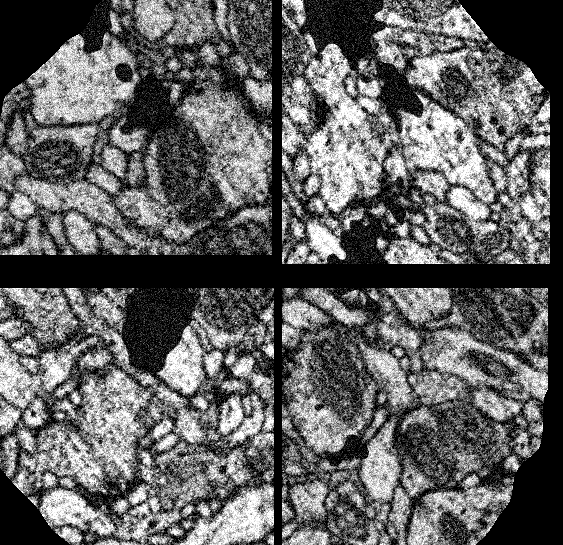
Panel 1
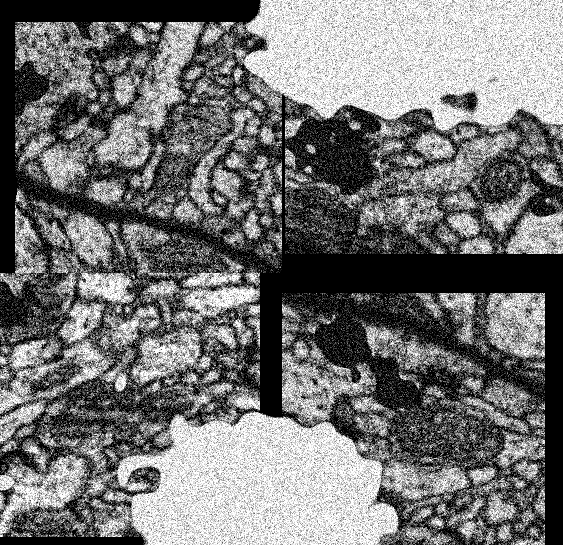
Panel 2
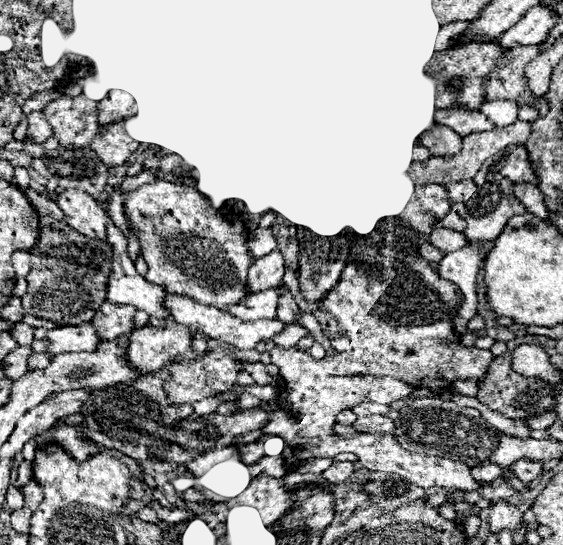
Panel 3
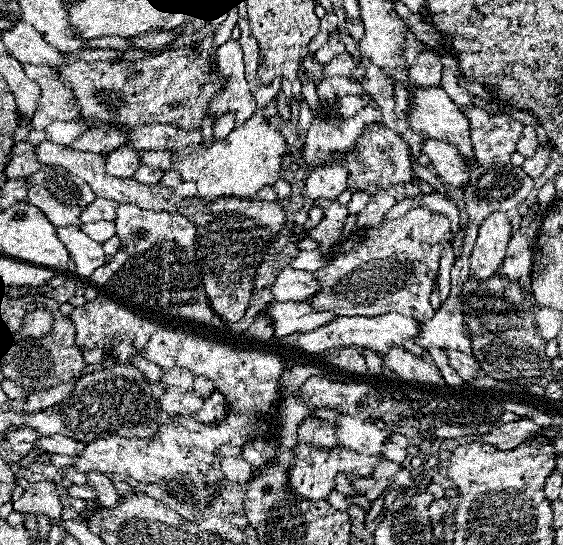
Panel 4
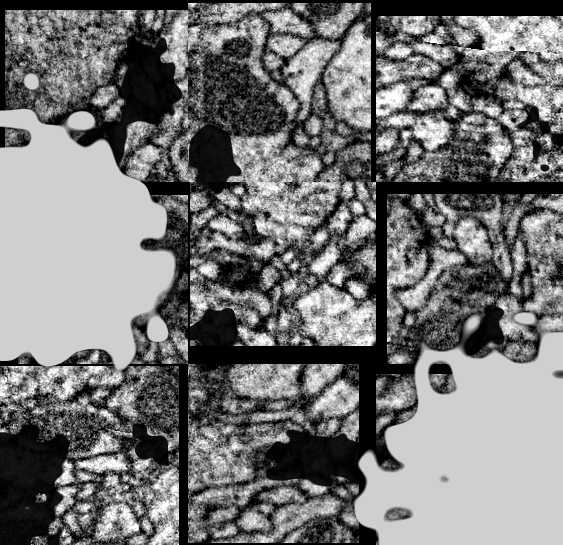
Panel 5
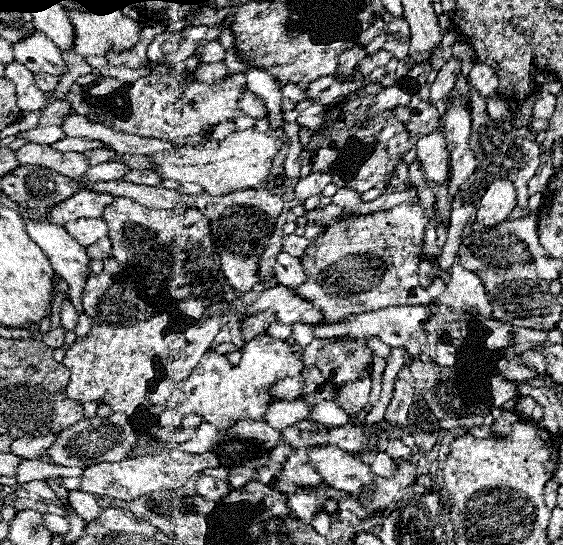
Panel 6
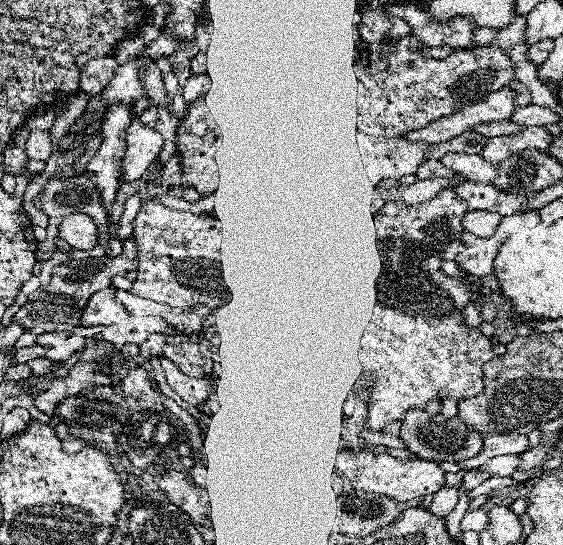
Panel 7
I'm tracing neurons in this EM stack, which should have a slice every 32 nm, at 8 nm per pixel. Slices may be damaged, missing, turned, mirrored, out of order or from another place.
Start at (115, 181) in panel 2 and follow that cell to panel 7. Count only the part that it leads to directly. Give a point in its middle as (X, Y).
(142, 147)

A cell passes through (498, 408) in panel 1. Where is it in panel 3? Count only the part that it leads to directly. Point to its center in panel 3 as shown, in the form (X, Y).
(70, 339)

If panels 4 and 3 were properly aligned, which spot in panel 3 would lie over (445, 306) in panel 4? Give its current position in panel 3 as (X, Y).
(132, 269)

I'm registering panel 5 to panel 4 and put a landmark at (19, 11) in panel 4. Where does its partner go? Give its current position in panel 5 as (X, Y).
(341, 370)

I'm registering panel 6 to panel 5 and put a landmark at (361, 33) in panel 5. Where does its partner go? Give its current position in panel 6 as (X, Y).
(6, 219)

